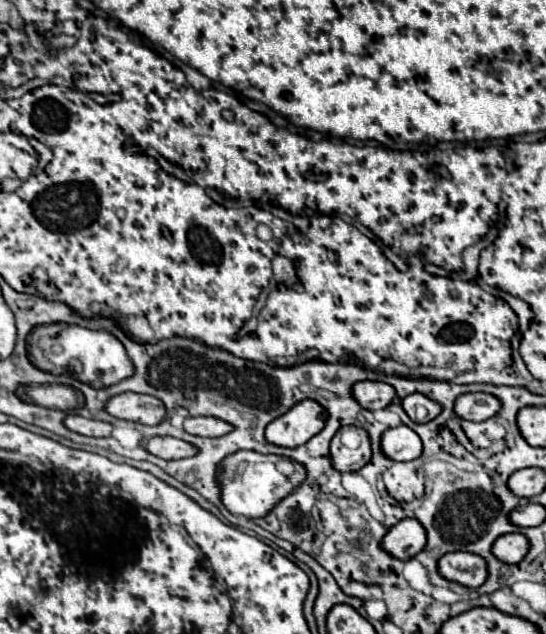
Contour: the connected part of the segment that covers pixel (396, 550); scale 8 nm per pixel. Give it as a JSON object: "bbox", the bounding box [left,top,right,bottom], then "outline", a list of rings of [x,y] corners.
{"bbox":[380,519,426,561],"outline":[[[404,519],[388,529],[380,541],[380,547],[388,555],[406,561],[426,547],[426,531],[422,531],[422,525],[416,519]]]}

